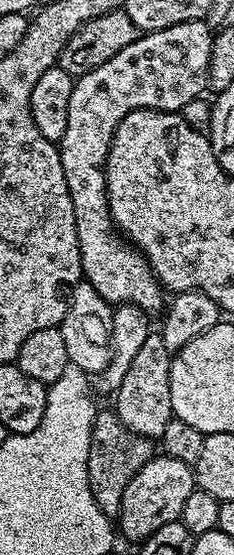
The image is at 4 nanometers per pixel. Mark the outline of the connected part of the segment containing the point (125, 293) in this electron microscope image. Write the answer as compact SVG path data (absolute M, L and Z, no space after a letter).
M206 19L184 21L180 25L172 25L168 29L147 31L139 34L132 45L120 49L116 57L104 61L100 69L92 69L88 73L77 76L74 80L72 98L68 100L68 129L64 129L64 137L60 144L62 164L64 165L64 181L68 181L68 193L72 197L72 213L76 213L76 241L80 241L80 261L85 282L100 293L111 305L127 303L139 307L147 313L161 312L164 307L162 295L164 288L154 276L154 270L146 264L142 252L127 241L114 226L110 215L110 206L106 196L106 158L114 140L116 129L128 113L139 111L141 107L151 106L150 95L182 95L181 102L194 103L202 90L207 90L209 62L212 58L212 47L215 32Z

